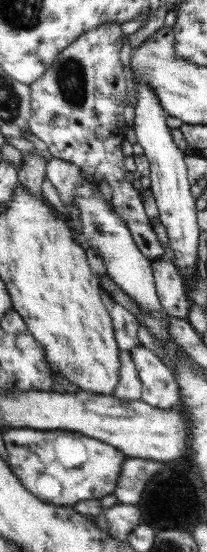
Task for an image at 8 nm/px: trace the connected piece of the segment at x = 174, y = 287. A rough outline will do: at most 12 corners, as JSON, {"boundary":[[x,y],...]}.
{"boundary":[[163,255],[150,260],[162,311],[185,320],[190,305],[177,267]]}

